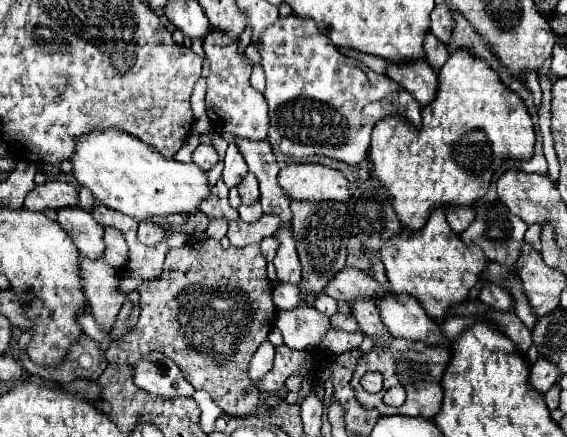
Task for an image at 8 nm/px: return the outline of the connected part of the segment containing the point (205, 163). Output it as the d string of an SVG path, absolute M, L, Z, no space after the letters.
M211 143L199 145L199 147L193 151L193 163L197 163L203 171L211 169L217 161L219 161L219 153L215 151L215 147L213 147Z

